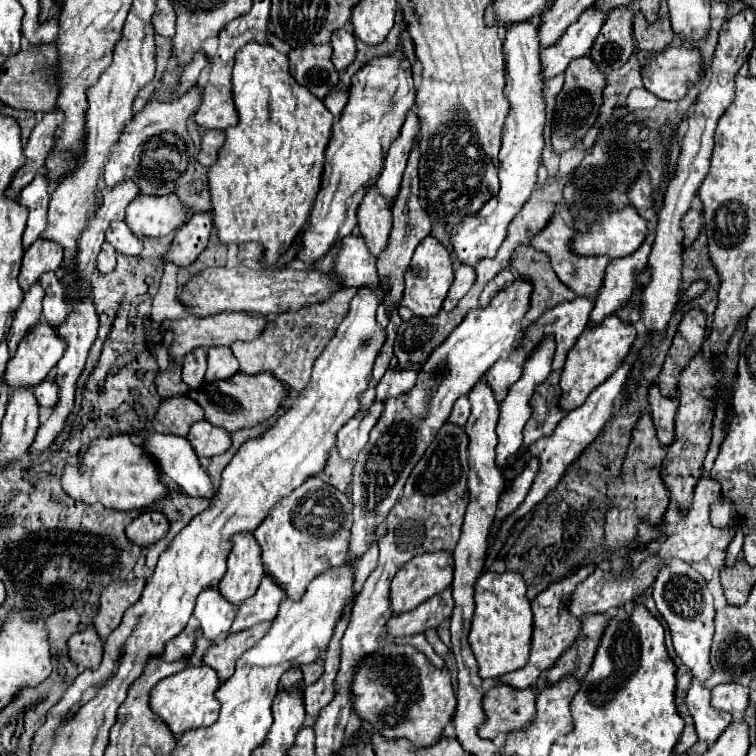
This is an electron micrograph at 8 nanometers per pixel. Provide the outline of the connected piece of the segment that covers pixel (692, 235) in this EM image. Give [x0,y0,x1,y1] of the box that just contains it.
[681,207,703,247]

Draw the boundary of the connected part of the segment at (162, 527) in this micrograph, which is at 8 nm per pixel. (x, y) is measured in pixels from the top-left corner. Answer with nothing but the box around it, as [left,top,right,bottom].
[125,511,169,545]

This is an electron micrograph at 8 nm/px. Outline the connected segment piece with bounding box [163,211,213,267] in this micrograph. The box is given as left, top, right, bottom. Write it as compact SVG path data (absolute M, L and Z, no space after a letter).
M211 211L209 213L195 213L189 219L189 223L185 223L177 231L169 251L163 255L163 261L173 263L177 267L191 265L197 259L197 255L207 247L211 229L213 229Z

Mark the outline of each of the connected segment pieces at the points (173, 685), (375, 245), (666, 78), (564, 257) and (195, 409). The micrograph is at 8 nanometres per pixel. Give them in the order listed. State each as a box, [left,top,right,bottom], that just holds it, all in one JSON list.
[[151,667,221,737],[357,187,391,257],[643,47,701,101],[533,217,609,297],[151,397,203,437]]

